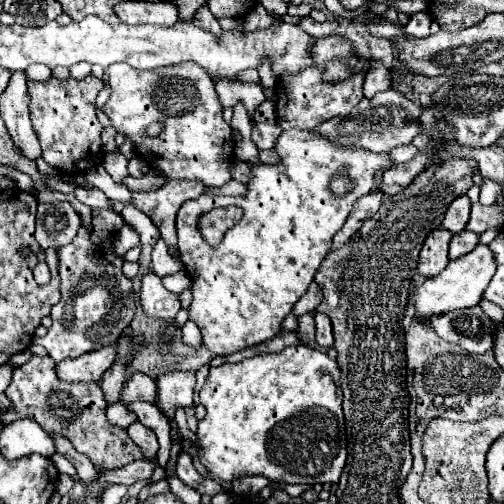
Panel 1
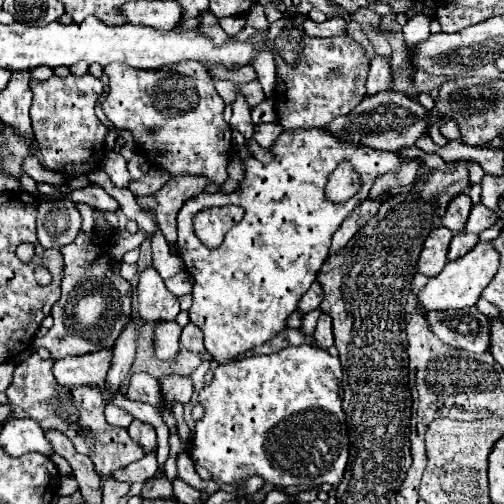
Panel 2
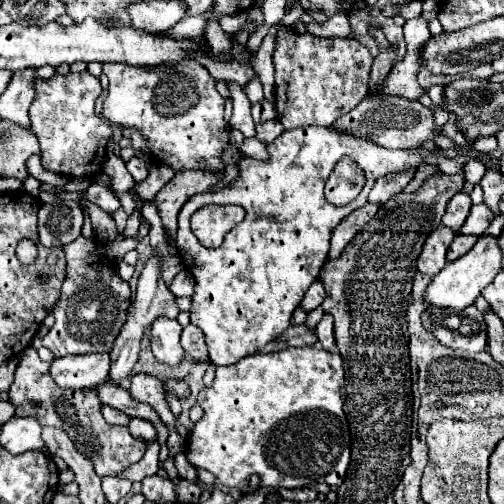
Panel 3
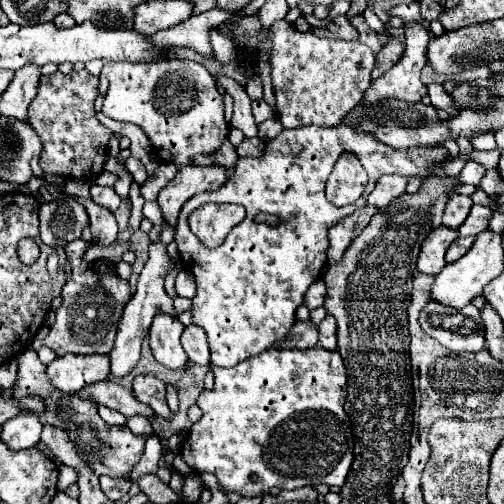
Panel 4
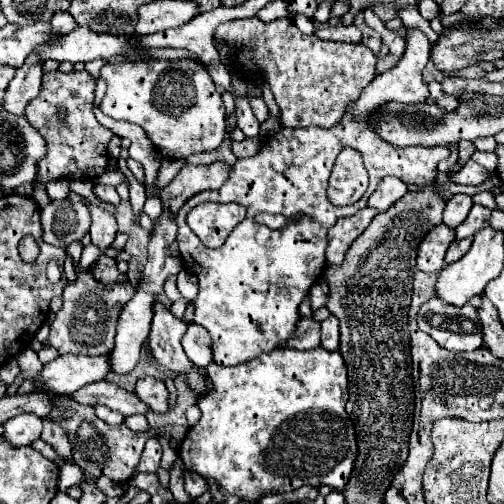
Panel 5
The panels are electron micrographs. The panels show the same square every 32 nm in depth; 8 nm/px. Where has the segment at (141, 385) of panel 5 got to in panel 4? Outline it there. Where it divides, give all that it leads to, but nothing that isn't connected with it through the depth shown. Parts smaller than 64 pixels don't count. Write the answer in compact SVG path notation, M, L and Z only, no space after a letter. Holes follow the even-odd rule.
M138 376L134 380L134 396L148 404L158 416L168 418L172 412L166 404L166 384L154 376Z

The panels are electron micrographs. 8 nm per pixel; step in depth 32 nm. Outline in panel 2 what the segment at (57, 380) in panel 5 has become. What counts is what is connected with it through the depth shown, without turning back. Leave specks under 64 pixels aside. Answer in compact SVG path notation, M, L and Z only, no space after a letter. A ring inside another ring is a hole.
M110 350L102 352L90 352L84 356L68 356L64 360L54 360L52 372L58 380L58 384L64 386L84 386L84 384L96 384L104 386L104 376L110 368Z

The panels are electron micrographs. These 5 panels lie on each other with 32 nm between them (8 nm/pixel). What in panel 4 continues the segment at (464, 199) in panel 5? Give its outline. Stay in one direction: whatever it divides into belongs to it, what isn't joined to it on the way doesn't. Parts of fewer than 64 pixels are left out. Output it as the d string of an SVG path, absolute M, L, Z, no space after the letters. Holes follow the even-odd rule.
M462 194L450 196L450 200L446 204L446 210L444 210L444 226L456 230L466 220L470 208L472 208L472 198L470 196L462 196Z

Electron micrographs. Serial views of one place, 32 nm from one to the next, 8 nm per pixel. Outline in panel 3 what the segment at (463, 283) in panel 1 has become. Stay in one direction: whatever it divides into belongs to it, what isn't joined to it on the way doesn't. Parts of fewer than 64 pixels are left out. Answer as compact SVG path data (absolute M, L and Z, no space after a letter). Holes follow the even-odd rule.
M482 234L482 236L478 236L476 244L472 246L472 250L468 254L464 254L462 258L458 258L454 262L448 262L442 268L442 272L432 278L432 284L428 286L424 300L438 308L462 310L462 308L474 304L474 300L480 296L480 292L486 288L486 284L496 278L500 268L502 268L502 252L498 246L498 238Z

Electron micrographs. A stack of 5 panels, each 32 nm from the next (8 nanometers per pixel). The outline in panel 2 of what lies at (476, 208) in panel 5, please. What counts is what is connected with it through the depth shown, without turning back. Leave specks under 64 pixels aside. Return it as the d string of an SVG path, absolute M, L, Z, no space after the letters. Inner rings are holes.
M474 204L472 206L472 212L468 216L468 222L464 226L464 232L472 232L472 234L480 234L484 232L486 228L490 228L494 222L498 220L498 216L486 208L484 204Z

